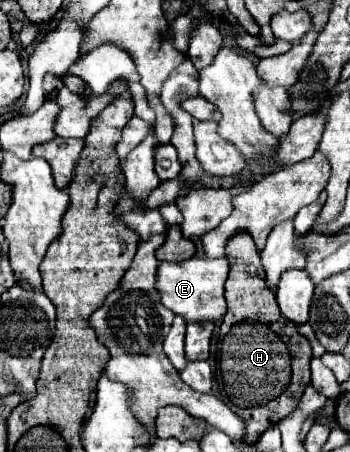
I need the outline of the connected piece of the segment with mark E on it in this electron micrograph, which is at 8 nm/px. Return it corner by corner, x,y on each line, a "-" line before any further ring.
190,258
182,264
166,264
160,262
158,266
158,290
162,294
162,304
190,320
212,320
218,322
226,314
226,300
224,300
224,282
228,278
230,264
226,258

